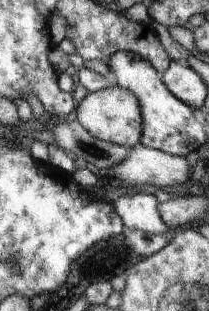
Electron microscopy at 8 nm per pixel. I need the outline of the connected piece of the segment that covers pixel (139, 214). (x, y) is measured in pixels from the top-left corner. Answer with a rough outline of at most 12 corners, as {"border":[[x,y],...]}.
{"border":[[135,191],[115,201],[128,229],[169,232],[153,194]]}

